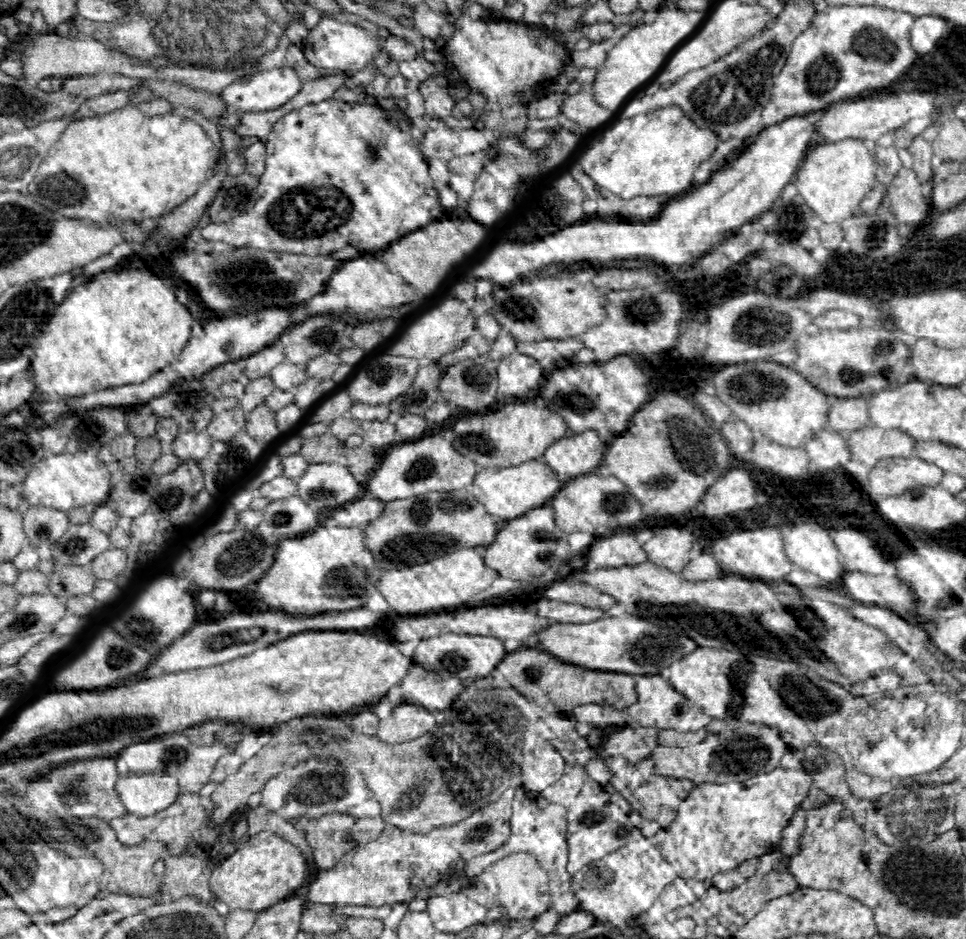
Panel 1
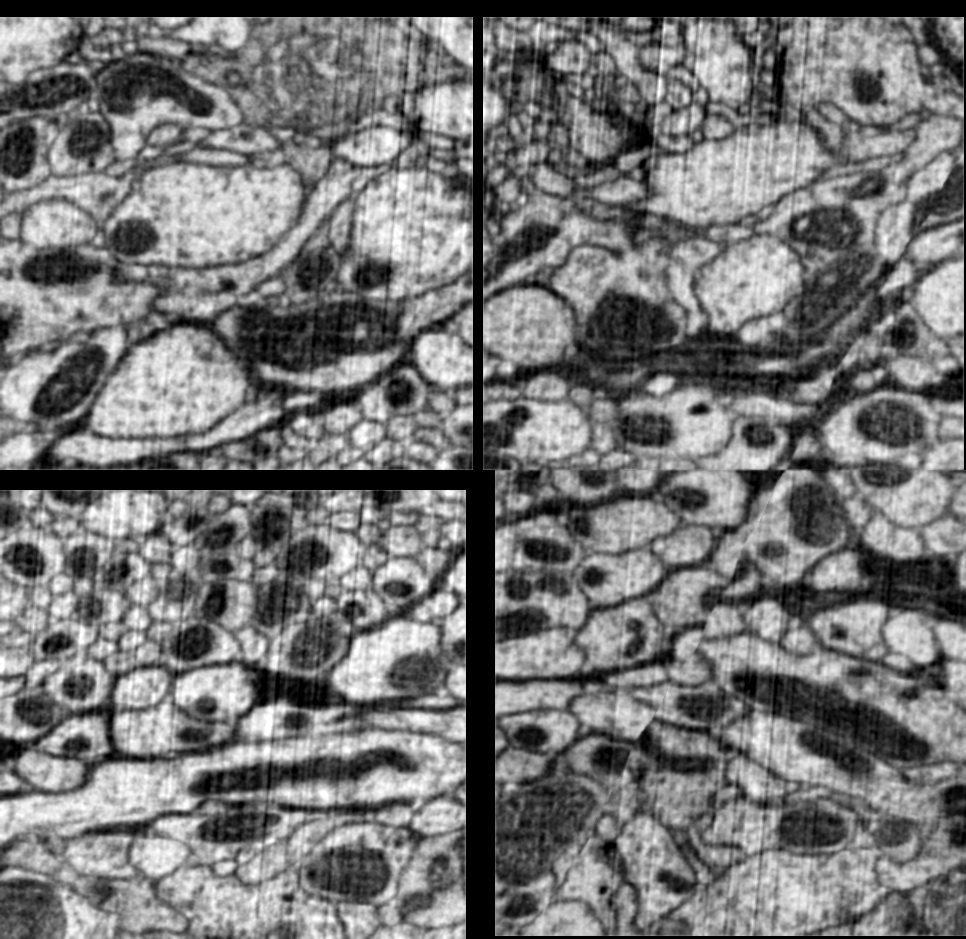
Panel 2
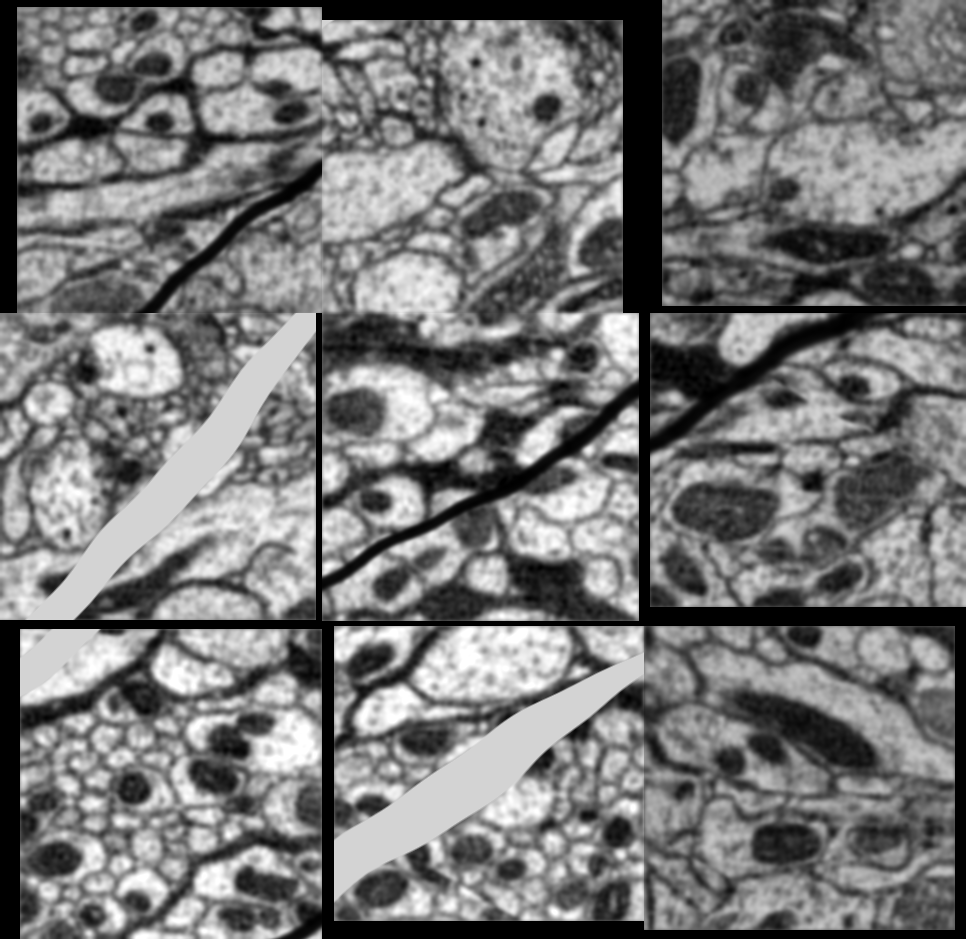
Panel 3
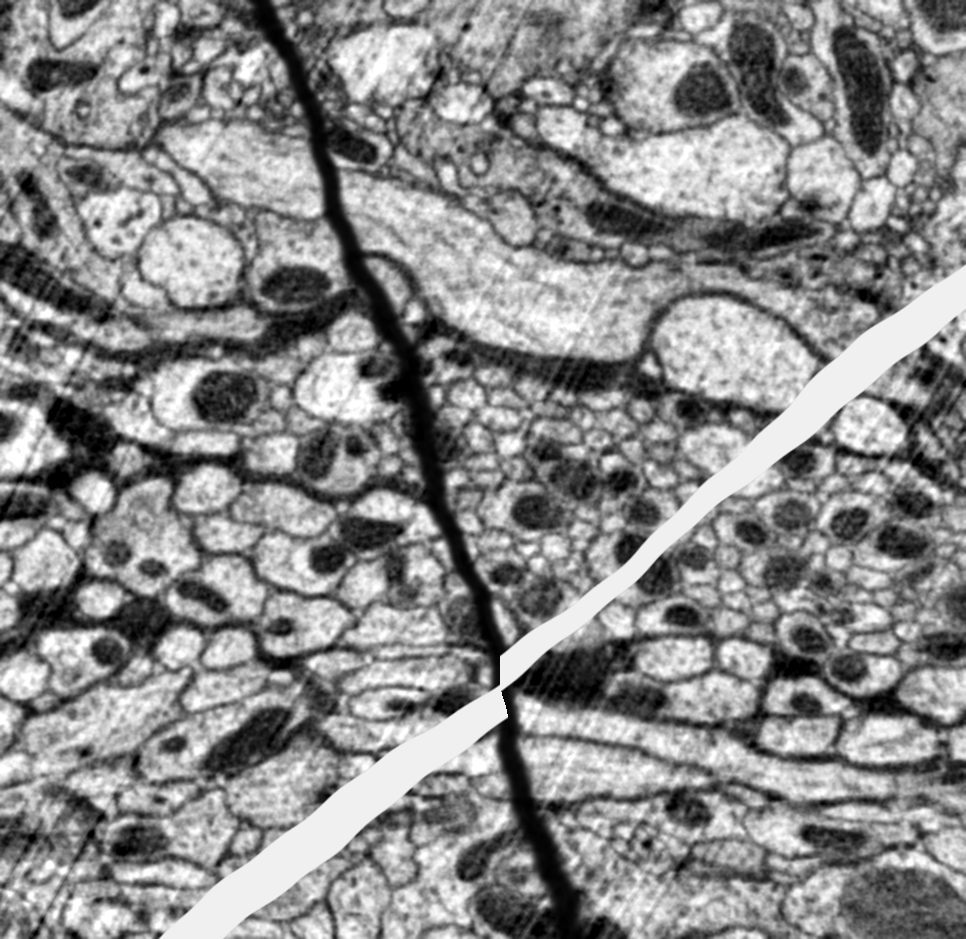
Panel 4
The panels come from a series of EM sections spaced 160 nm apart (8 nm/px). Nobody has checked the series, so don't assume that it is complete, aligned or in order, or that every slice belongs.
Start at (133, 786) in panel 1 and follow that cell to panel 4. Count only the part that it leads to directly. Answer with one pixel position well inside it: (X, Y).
(779, 828)

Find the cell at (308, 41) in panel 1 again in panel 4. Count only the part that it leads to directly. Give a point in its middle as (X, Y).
(395, 64)

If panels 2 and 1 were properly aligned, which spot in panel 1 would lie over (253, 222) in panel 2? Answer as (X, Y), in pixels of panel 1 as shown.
(168, 173)

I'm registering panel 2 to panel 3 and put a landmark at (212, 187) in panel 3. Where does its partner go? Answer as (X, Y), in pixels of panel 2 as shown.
(139, 807)

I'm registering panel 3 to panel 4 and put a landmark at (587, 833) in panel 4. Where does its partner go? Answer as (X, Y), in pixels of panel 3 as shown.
(670, 491)

